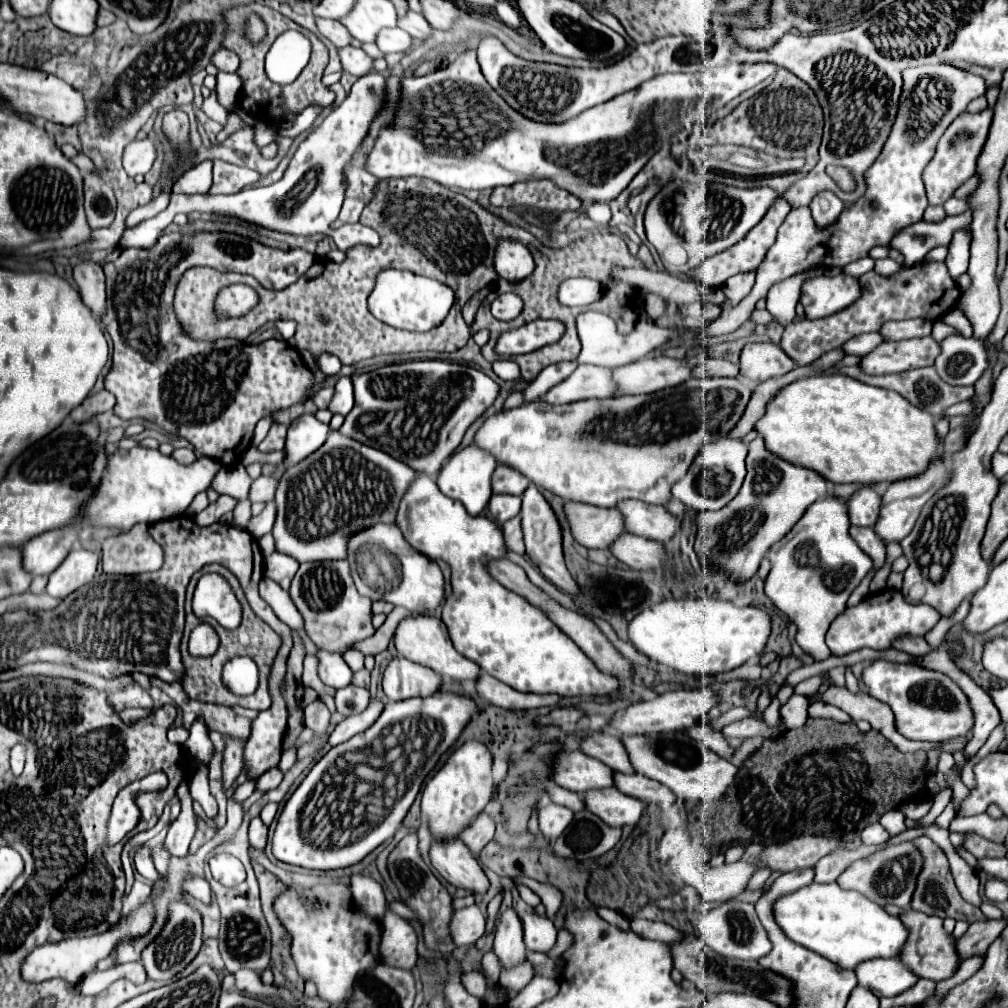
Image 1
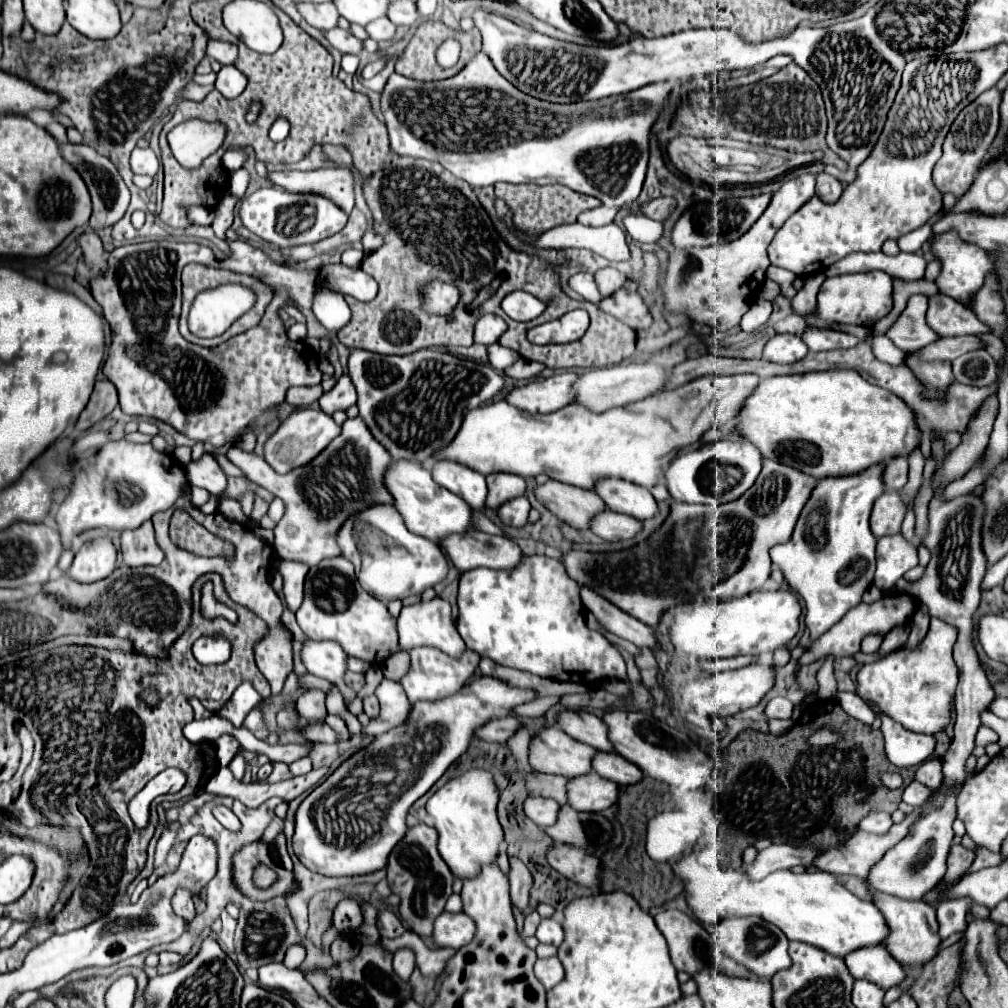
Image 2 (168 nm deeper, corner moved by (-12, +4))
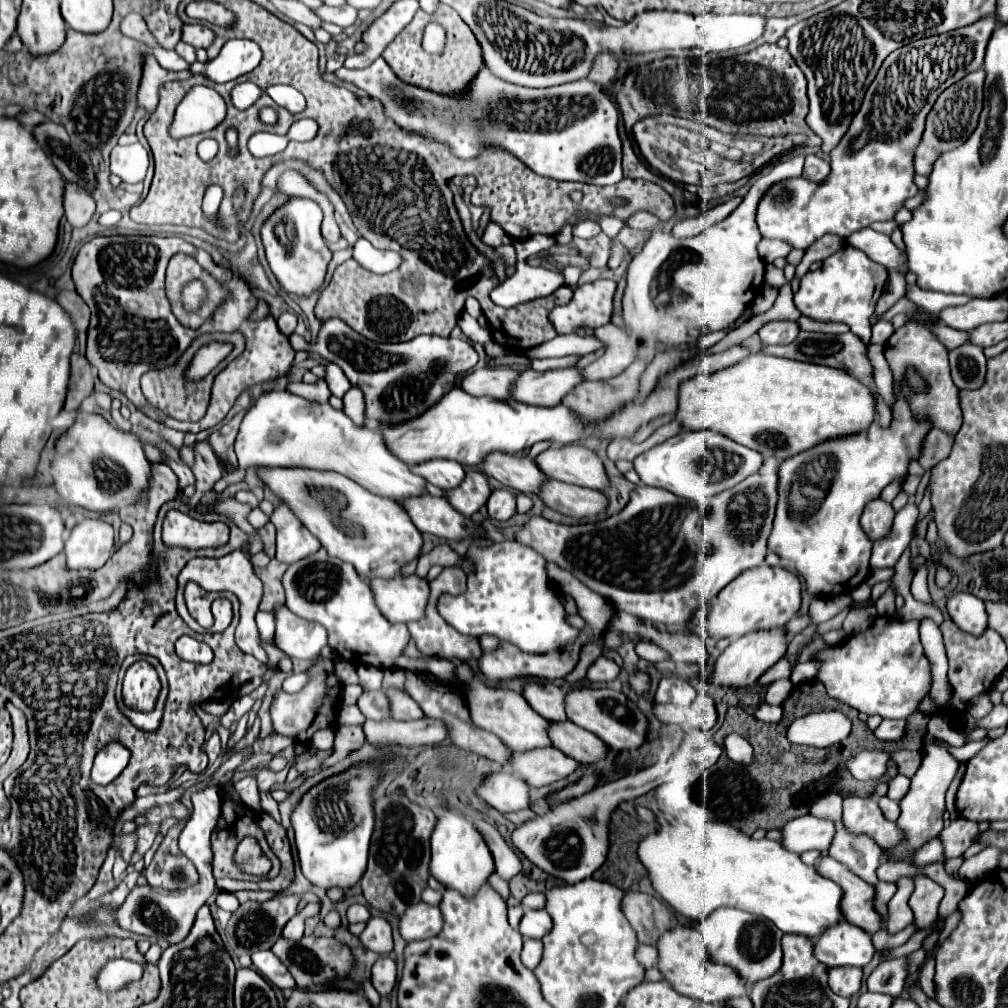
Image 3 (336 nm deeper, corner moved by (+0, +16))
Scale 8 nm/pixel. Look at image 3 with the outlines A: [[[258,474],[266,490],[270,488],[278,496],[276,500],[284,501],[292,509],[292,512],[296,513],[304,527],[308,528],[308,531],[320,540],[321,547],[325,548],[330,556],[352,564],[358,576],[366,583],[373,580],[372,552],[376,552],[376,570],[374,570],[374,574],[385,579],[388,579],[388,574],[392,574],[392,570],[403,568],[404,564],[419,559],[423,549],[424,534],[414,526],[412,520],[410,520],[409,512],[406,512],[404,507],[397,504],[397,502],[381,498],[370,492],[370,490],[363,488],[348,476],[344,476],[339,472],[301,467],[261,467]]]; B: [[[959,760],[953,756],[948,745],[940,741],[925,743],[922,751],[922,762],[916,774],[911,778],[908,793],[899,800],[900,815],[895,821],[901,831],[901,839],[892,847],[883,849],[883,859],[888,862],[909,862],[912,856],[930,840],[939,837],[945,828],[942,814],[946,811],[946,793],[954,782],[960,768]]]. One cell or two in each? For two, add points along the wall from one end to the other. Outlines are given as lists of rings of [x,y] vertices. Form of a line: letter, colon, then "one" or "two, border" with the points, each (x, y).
A: one
B: one

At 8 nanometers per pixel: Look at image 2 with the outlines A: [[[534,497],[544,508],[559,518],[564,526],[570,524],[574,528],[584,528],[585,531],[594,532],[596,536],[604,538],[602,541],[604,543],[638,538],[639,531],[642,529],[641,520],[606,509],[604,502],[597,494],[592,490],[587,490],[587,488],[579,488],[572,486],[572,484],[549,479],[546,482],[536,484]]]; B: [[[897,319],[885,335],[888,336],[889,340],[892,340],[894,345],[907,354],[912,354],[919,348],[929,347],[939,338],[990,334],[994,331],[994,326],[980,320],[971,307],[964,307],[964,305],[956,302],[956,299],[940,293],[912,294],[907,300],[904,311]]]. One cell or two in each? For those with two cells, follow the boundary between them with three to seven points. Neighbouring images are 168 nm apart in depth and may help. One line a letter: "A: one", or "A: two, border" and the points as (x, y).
A: two, border (606, 509), (602, 509), (589, 520), (588, 530)
B: two, border (927, 295), (925, 320), (933, 331), (941, 337)

